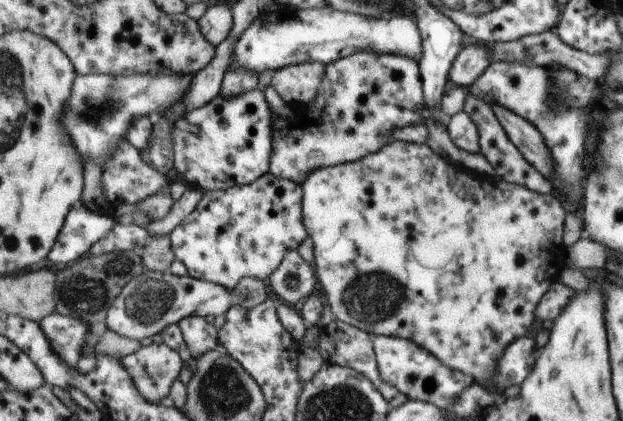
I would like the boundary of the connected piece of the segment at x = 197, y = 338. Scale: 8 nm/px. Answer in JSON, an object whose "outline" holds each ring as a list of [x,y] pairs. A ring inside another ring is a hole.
{"outline":[[[191,316],[185,318],[180,324],[183,334],[188,342],[189,357],[197,360],[217,348],[221,348],[220,330],[215,328],[207,318]]]}

